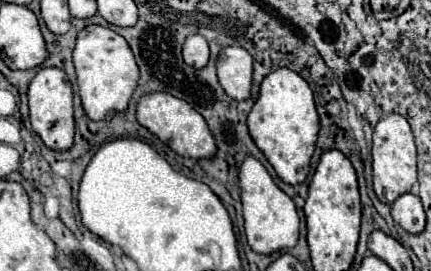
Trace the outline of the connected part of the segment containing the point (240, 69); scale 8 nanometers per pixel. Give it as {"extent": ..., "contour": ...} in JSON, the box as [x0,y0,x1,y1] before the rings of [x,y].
{"extent":[217,47,253,99],"contour":[[[225,47],[217,59],[217,77],[231,99],[249,99],[253,83],[253,57],[243,47]]]}

